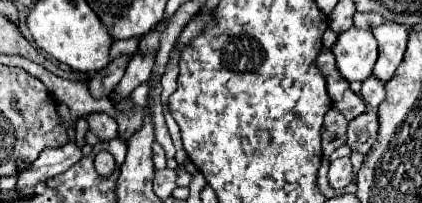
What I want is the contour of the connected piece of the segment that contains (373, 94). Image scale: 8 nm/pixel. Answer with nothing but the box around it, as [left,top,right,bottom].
[361,77,385,109]

